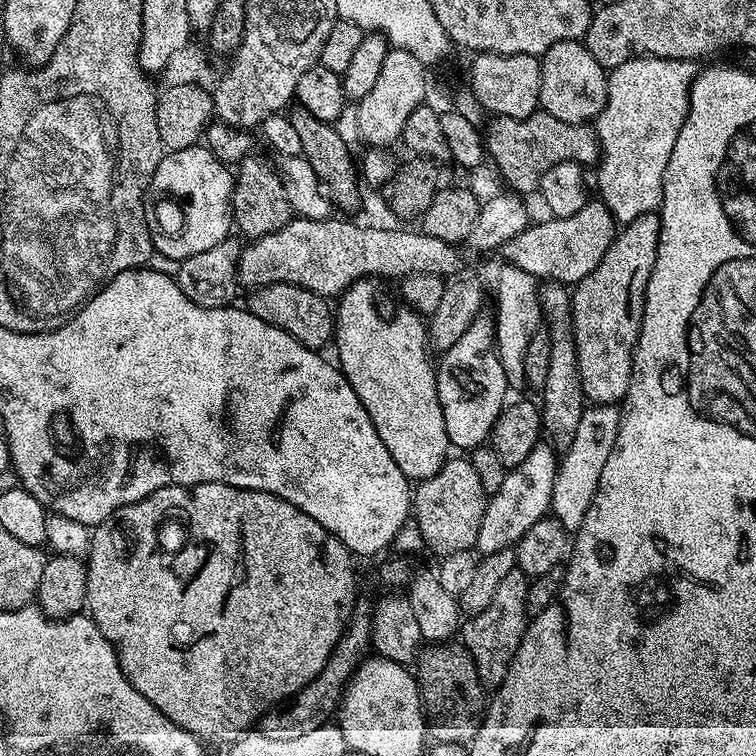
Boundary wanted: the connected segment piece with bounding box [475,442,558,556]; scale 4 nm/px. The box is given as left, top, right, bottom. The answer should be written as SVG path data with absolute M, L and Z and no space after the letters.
M541 442L534 446L534 450L530 450L526 462L505 471L502 486L498 486L498 490L489 495L488 505L482 514L482 526L478 526L475 551L480 556L515 548L516 543L526 534L526 530L534 526L534 522L549 515L557 463L557 453L547 443Z

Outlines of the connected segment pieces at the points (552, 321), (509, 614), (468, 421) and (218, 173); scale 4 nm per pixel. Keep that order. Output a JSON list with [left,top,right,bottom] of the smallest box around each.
[[538,282,586,454],[462,567,530,689],[436,315,510,450],[146,146,234,261]]

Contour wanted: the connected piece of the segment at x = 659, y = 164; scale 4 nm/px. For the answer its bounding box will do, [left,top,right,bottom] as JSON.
[594,56,697,225]

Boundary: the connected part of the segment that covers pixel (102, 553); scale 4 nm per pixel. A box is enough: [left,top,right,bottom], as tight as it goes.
[84,484,358,741]

